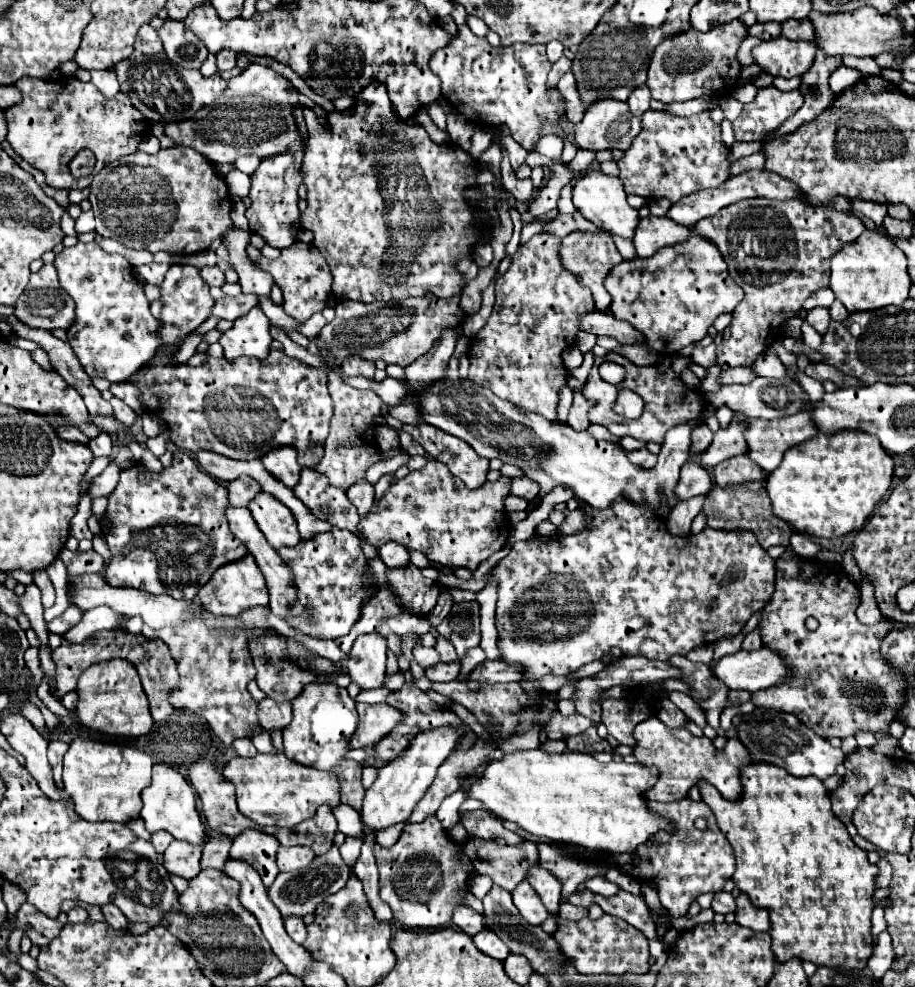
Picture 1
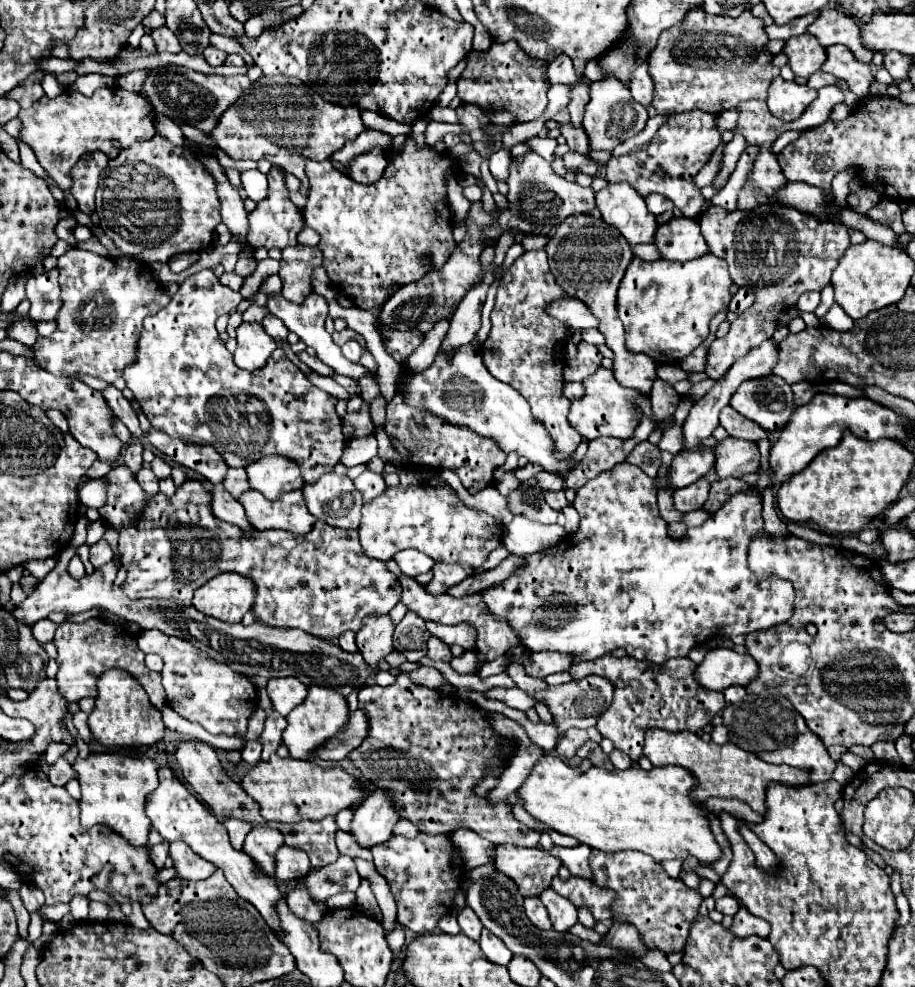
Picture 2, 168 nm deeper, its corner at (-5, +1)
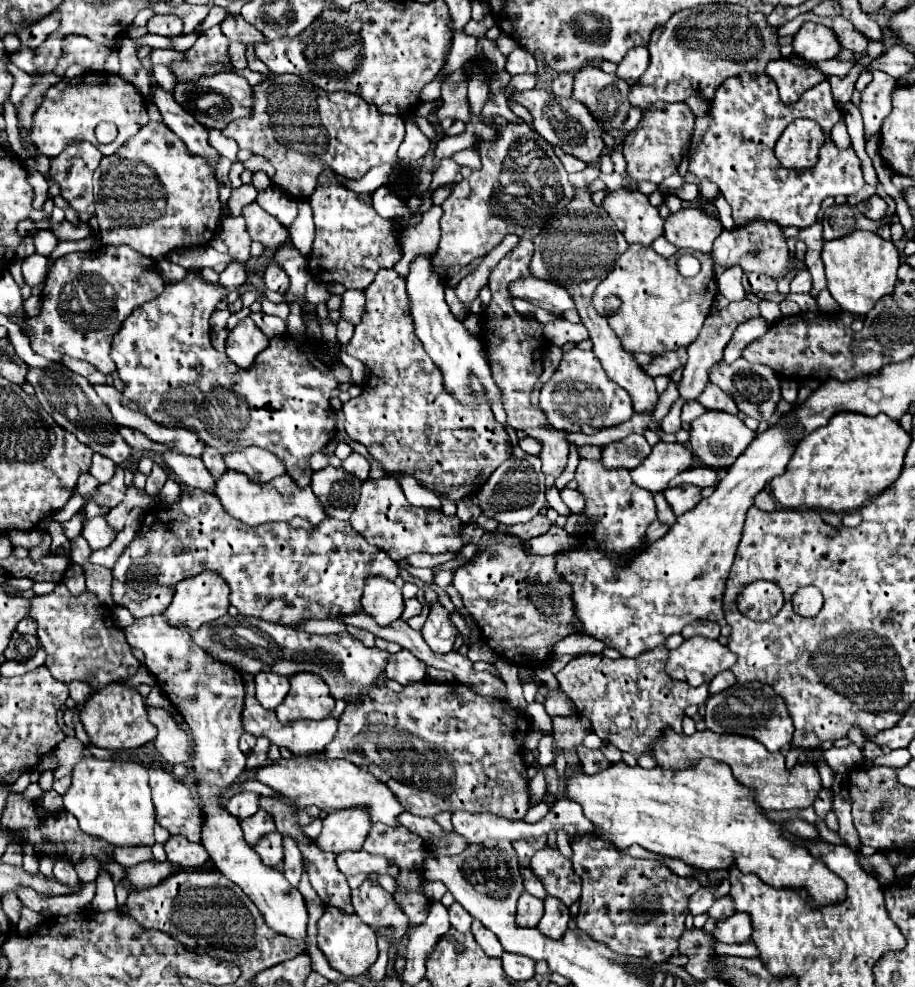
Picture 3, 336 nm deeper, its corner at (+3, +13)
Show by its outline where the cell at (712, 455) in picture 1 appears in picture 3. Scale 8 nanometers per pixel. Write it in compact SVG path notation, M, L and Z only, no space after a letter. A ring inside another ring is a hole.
M664 443L652 447L652 453L636 467L632 469L632 481L648 489L652 493L664 491L678 473L690 469L694 463L694 455L680 443Z

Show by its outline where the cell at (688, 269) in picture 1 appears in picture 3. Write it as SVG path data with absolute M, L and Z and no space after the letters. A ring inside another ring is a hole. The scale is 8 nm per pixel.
M628 245L626 253L616 261L614 271L596 287L592 295L594 309L604 315L604 297L610 293L622 299L622 307L616 315L608 317L608 325L622 341L624 351L648 353L652 357L688 347L700 333L706 315L712 311L718 287L714 279L714 261L708 253L696 253L692 249L680 249L670 259L660 257L652 247ZM680 255L694 255L702 261L702 269L694 277L682 277L676 261Z

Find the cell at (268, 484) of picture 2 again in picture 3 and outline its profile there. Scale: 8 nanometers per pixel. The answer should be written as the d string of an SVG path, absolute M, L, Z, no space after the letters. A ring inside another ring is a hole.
M246 447L236 453L226 453L224 463L228 469L246 473L250 479L256 479L260 483L268 483L274 477L286 473L284 463L274 453L268 453L260 447Z

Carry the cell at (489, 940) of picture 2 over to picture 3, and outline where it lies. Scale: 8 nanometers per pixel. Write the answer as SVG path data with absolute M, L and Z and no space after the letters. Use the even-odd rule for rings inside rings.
M474 921L474 923L472 923L472 933L474 933L476 943L484 949L484 953L486 953L488 957L500 957L500 955L504 953L498 937L496 937L492 931L484 929L484 925L480 925L480 921Z

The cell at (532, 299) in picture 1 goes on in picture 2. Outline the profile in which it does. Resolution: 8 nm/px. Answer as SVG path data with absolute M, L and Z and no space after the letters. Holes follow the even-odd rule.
M536 249L522 253L500 281L496 305L490 317L492 329L482 345L482 359L496 379L512 385L530 403L534 417L552 433L558 451L556 457L568 457L582 441L580 433L568 425L568 409L572 403L562 393L564 353L560 353L560 347L568 337L568 327L544 313L544 309L560 297L568 297L568 293L564 293L564 289L554 281L546 251Z

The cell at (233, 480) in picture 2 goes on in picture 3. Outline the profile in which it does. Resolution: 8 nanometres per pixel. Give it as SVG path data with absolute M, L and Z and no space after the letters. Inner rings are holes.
M206 447L200 459L204 461L206 469L208 469L210 473L212 473L212 477L214 477L214 479L218 479L218 477L220 477L220 475L222 475L222 473L226 471L226 465L224 465L224 459L222 459L220 451L216 451L216 449L210 449L210 447Z

